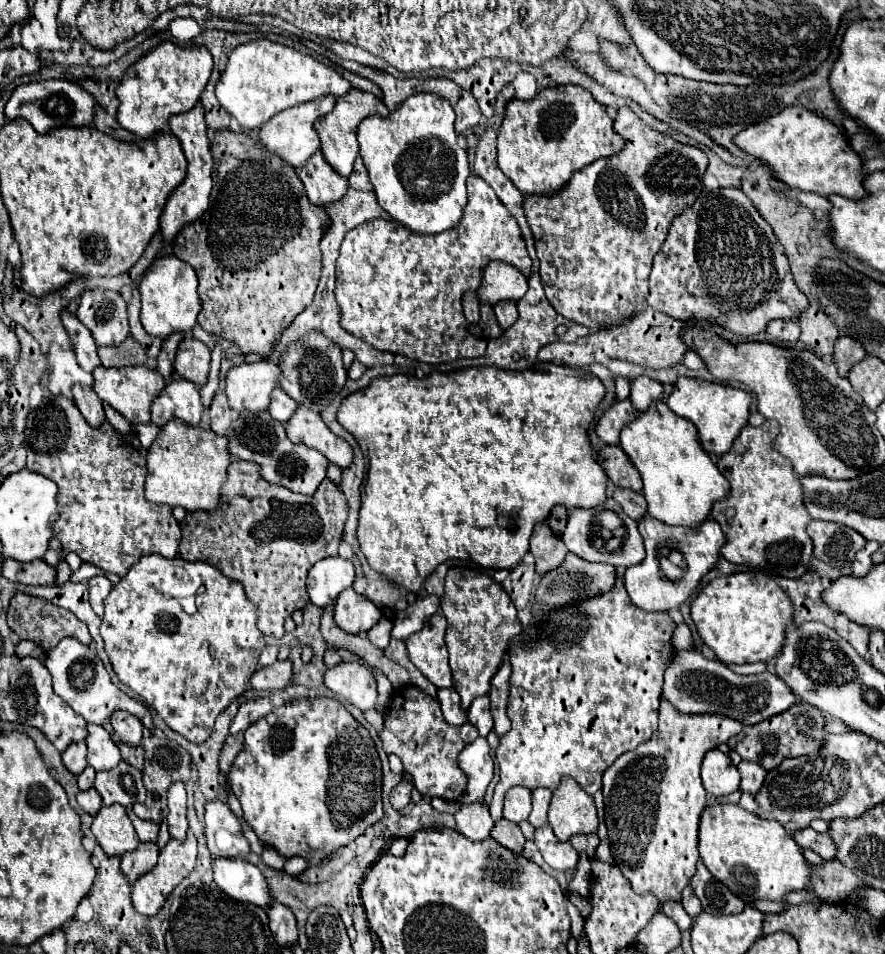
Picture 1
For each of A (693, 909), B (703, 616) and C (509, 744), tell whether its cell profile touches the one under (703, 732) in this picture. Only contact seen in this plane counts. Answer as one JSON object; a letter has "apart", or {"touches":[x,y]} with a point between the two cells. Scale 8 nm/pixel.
{"A":{"touches":[682,891]},"B":"apart","C":{"touches":[635,748]}}

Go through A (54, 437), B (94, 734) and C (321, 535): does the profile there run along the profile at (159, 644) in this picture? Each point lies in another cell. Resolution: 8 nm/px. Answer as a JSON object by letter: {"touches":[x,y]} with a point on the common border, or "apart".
{"A":{"touches":[148,555]},"B":"apart","C":{"touches":[231,579]}}

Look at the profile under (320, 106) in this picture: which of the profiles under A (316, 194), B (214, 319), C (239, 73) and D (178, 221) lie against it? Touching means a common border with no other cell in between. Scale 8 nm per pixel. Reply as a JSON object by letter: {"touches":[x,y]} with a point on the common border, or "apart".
{"A":{"touches":[307,158]},"B":{"touches":[274,153]},"C":{"touches":[296,105]},"D":"apart"}

